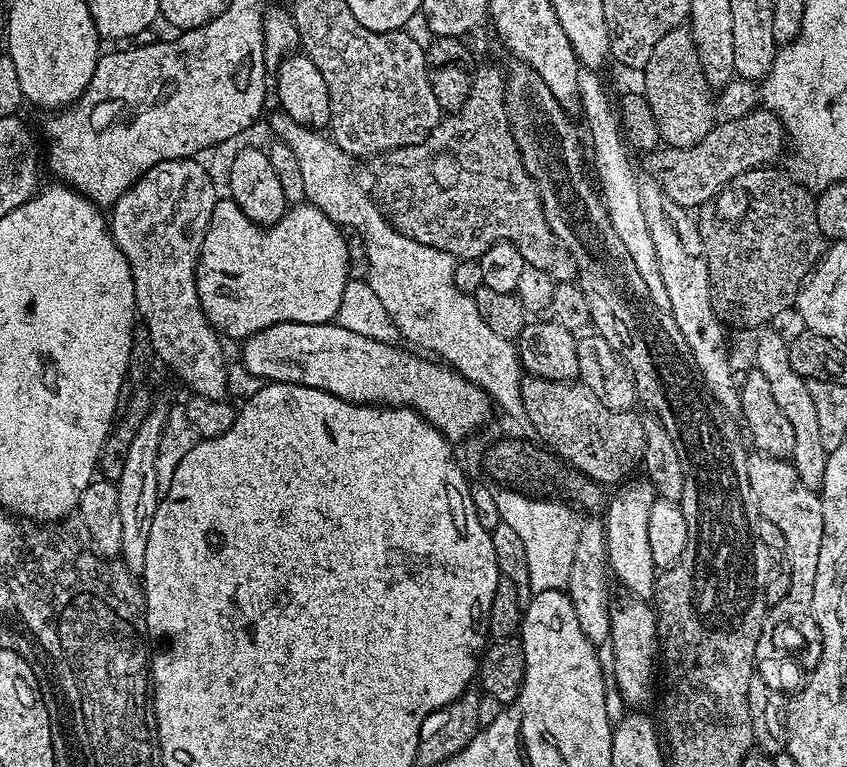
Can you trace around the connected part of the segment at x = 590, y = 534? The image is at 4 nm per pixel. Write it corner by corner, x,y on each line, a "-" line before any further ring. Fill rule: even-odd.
585,519
578,530
578,547
574,550
574,566
570,570
566,591
570,602
574,602
574,614
578,614
578,626
582,626
582,634
586,634
586,638
597,646
610,640
613,611
608,608
608,580
604,577
607,563
608,547
603,519

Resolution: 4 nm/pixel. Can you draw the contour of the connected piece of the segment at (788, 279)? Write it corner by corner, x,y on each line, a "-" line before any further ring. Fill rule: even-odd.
771,167
752,168
748,172
738,174
731,180
727,186
716,195
714,203
711,205
712,213
709,216
700,216
698,223
700,225
700,237
704,247
704,257
706,266
710,274
711,290
711,309
714,310
714,316
718,318
721,324
731,328
762,328
770,320
778,317
788,306
795,301
795,295
800,289
800,285
808,279
816,263
824,257
826,241
822,230
818,230
818,214
816,213
816,196
803,183
791,180
788,176
783,176
780,172
771,172

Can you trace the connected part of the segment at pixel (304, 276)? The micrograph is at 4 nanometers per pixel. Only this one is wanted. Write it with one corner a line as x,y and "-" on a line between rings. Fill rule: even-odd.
230,198
217,199
196,270
198,298
206,318
221,337
229,336
237,342
277,326
331,325
342,302
342,290
346,290
350,279
348,244
343,234
341,225
307,202
289,207
278,223
261,226
246,218

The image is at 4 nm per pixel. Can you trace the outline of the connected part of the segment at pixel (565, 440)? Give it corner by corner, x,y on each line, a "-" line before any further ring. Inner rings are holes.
525,375
522,382
522,398
524,399
524,415
527,423
532,423
532,428
545,440
551,451
565,465
573,464
575,471
582,476
588,476
601,486
619,485
629,479
632,472
637,471
638,465
644,459
644,447
646,446
646,434
644,433
645,421
636,417
635,411
619,412
610,410
610,406
602,406
598,394
590,390
590,386
579,382
554,382
546,378

